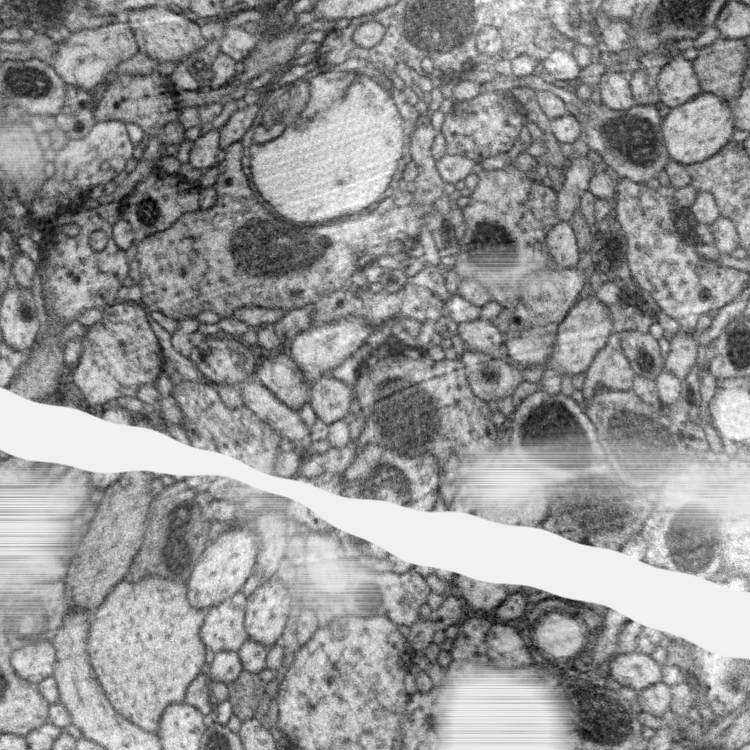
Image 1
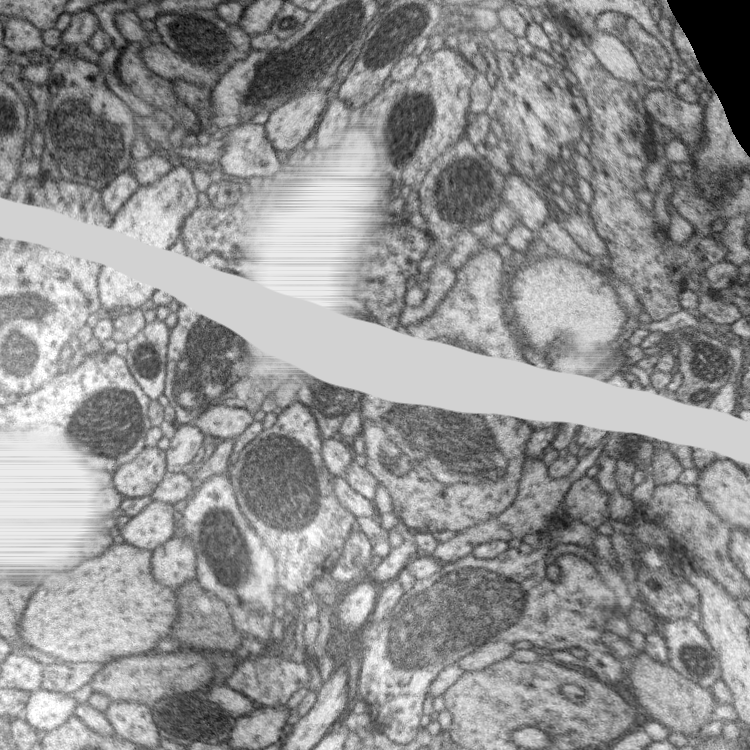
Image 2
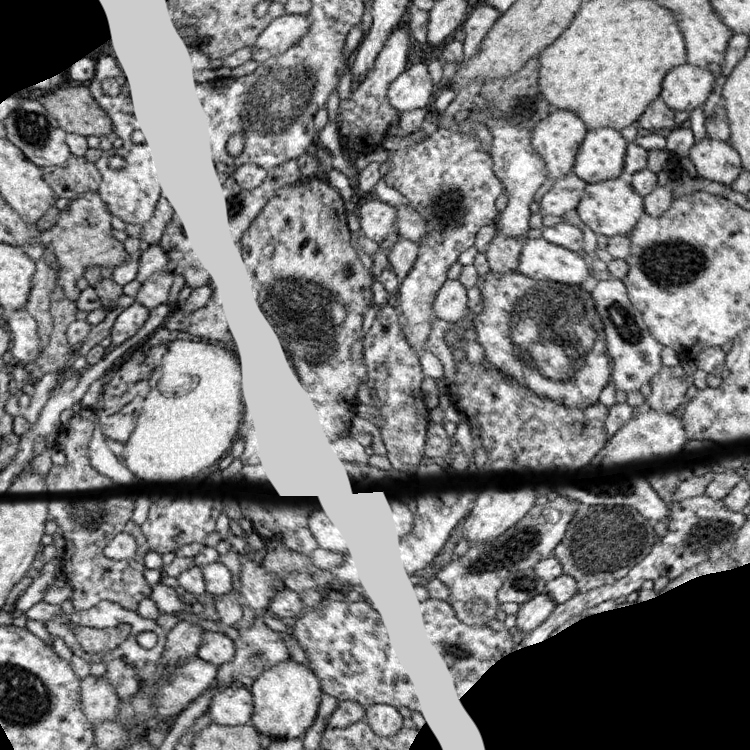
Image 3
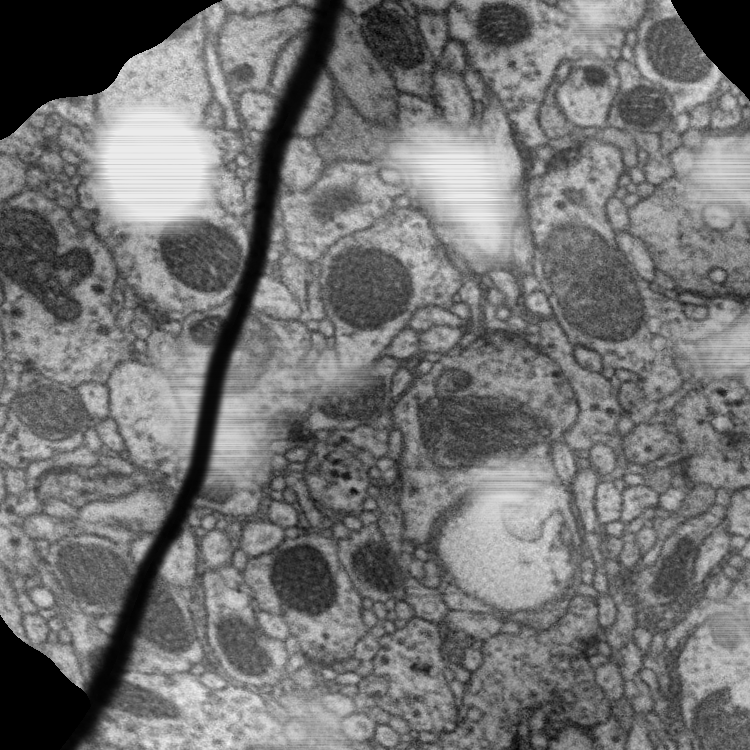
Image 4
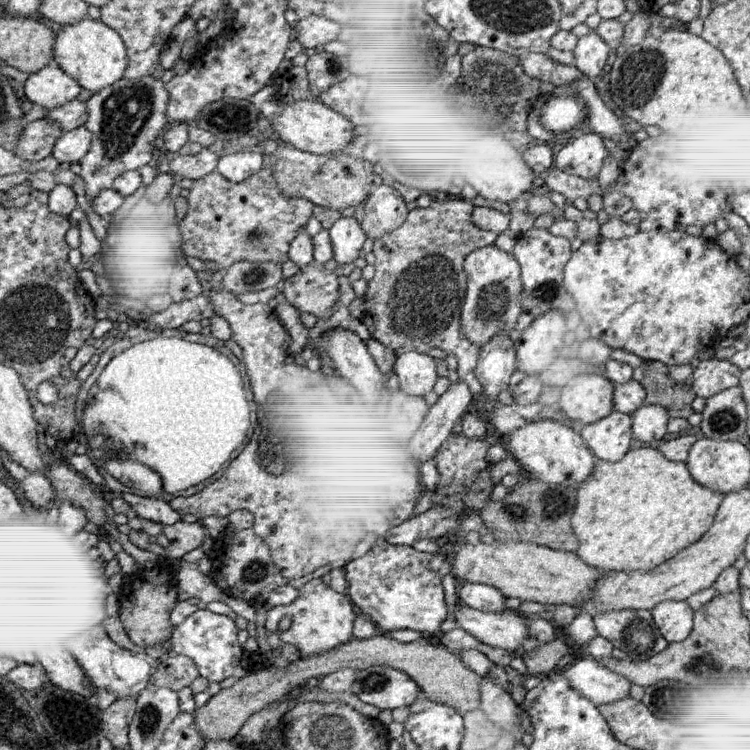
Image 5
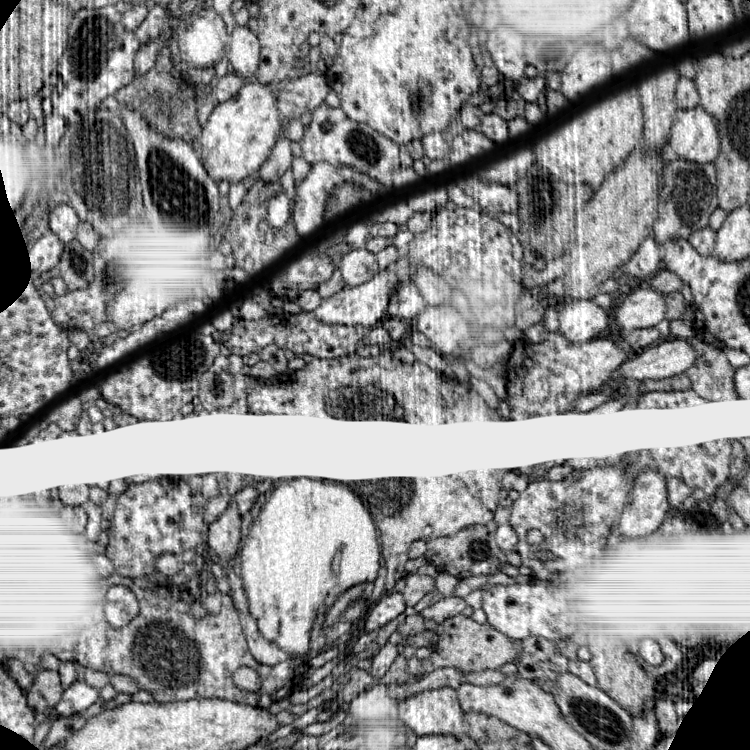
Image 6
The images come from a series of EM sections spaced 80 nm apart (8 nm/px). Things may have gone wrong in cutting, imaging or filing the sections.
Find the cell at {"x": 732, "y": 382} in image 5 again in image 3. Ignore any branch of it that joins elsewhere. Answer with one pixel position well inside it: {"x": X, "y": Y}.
{"x": 719, "y": 160}

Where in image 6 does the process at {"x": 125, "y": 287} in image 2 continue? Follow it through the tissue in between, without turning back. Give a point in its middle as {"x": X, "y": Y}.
{"x": 233, "y": 140}

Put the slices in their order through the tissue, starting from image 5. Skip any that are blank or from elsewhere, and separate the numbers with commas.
5, 1, 6, 3, 4, 2

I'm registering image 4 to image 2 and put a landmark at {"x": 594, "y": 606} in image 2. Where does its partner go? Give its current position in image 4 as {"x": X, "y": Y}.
{"x": 691, "y": 357}

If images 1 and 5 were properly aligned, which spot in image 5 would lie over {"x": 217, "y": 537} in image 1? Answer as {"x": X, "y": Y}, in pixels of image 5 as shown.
{"x": 537, "y": 476}

